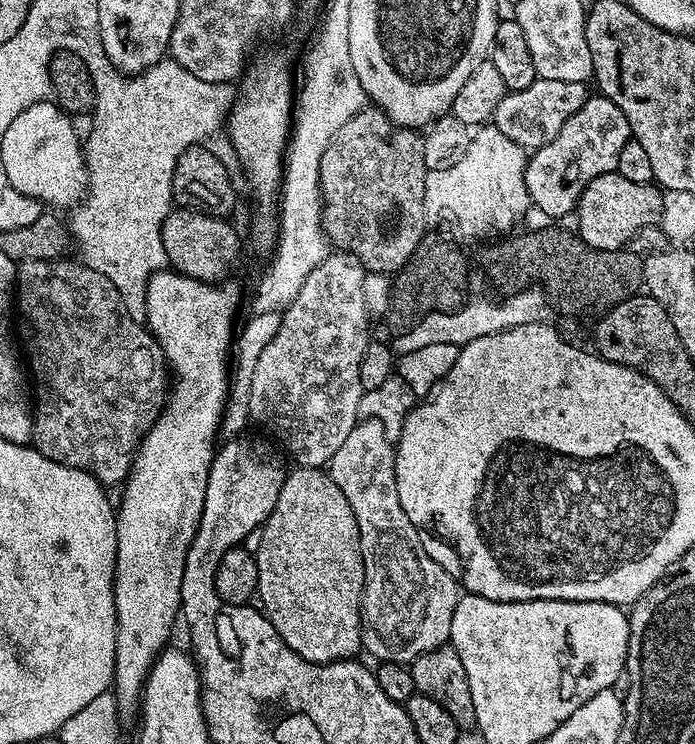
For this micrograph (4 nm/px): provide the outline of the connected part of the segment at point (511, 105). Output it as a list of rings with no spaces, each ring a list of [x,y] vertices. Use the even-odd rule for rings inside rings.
[[[537,79],[526,90],[517,92],[505,91],[502,102],[498,102],[498,110],[494,117],[494,127],[506,138],[510,138],[519,148],[535,150],[546,146],[566,126],[568,119],[588,100],[590,88],[588,84],[578,82],[554,82]]]

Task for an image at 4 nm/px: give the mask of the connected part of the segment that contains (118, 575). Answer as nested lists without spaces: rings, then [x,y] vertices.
[[[175,270],[156,272],[150,278],[147,290],[146,326],[155,336],[164,352],[164,359],[168,361],[168,367],[174,379],[170,384],[170,395],[168,403],[164,405],[160,416],[154,422],[154,426],[146,433],[136,450],[136,459],[132,461],[132,470],[128,473],[126,483],[123,485],[124,501],[118,504],[116,514],[116,573],[114,574],[114,606],[116,607],[116,679],[114,691],[116,701],[121,713],[125,717],[137,715],[144,691],[144,679],[152,669],[152,663],[156,657],[169,647],[172,636],[172,627],[181,615],[180,591],[182,590],[182,570],[186,566],[186,550],[190,550],[190,542],[194,542],[194,534],[198,530],[198,522],[202,518],[202,502],[206,502],[206,484],[210,474],[213,455],[218,447],[218,440],[215,440],[216,432],[221,431],[224,418],[224,406],[228,402],[228,390],[230,387],[230,349],[234,344],[234,328],[232,323],[236,320],[236,307],[240,304],[240,288],[233,282],[217,282],[207,284],[202,280],[195,280]]]

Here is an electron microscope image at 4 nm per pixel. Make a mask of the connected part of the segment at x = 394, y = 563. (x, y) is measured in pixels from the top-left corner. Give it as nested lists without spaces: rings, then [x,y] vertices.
[[[360,420],[350,430],[346,442],[338,446],[334,458],[326,465],[328,477],[346,494],[346,502],[350,502],[350,510],[354,510],[354,518],[358,522],[358,534],[364,559],[364,589],[360,603],[360,638],[363,651],[377,656],[377,661],[386,664],[411,665],[418,654],[426,654],[435,648],[441,648],[450,640],[450,622],[454,622],[454,610],[458,606],[462,589],[455,578],[446,574],[430,554],[426,554],[426,546],[422,546],[422,538],[418,538],[418,530],[410,518],[406,518],[406,510],[402,510],[402,502],[398,502],[398,482],[394,474],[396,450],[393,437],[386,434],[382,422],[377,420]]]

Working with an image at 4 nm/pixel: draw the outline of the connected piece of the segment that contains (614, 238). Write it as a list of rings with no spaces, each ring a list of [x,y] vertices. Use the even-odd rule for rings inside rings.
[[[616,171],[598,174],[582,190],[576,204],[575,231],[586,246],[594,250],[621,251],[646,226],[660,223],[664,192],[655,183],[630,182]]]

